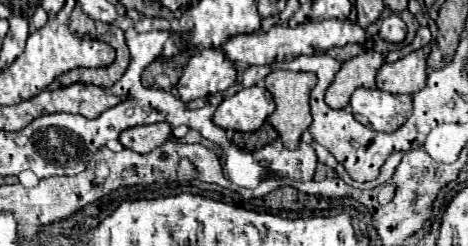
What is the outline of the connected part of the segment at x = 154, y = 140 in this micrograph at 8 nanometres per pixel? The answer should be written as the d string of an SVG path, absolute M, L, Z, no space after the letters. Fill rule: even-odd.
M154 123L154 125L140 125L126 129L120 135L120 143L136 153L150 153L158 145L166 143L172 137L172 127L168 123Z

